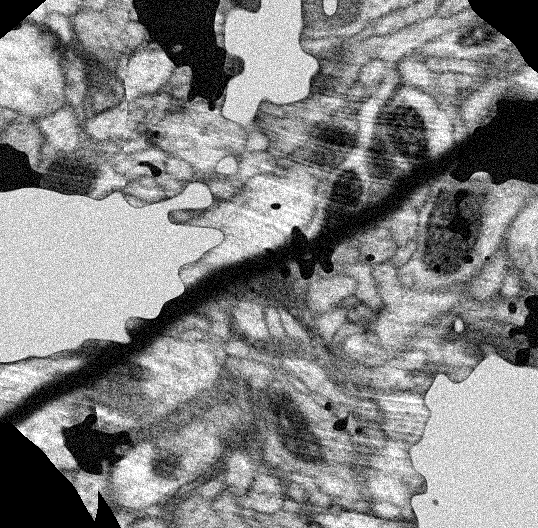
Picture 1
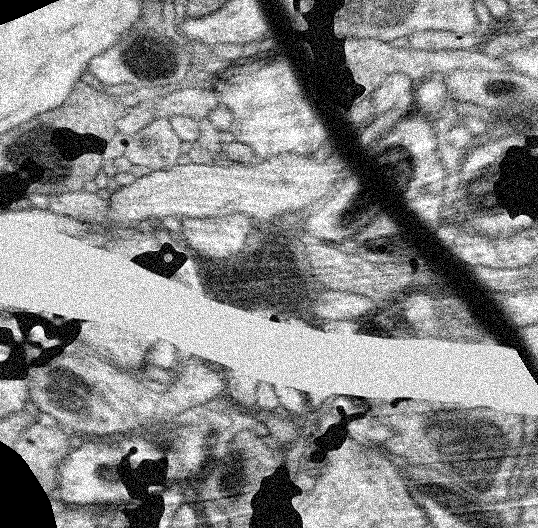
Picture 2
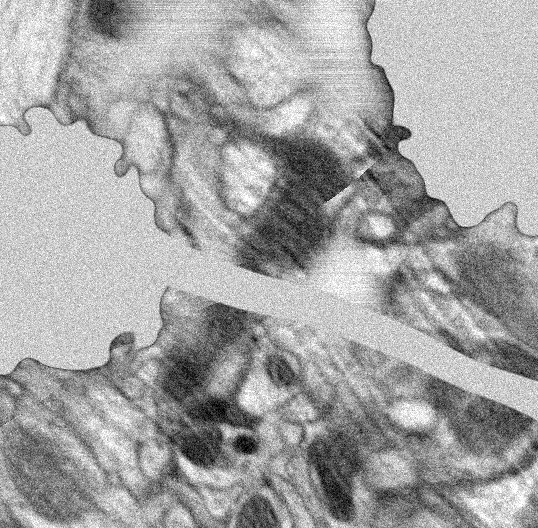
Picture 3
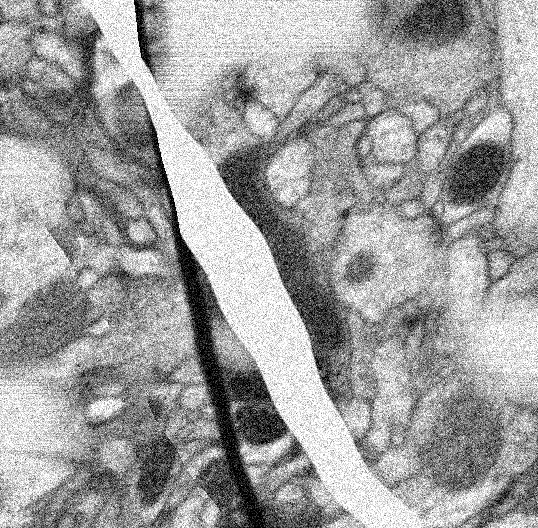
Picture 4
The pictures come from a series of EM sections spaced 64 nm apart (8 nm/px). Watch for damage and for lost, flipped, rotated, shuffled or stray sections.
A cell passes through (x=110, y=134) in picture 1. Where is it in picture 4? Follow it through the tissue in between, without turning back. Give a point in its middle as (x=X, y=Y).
(x=467, y=283)

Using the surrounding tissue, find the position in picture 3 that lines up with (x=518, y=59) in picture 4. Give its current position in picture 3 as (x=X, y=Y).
(x=43, y=54)

